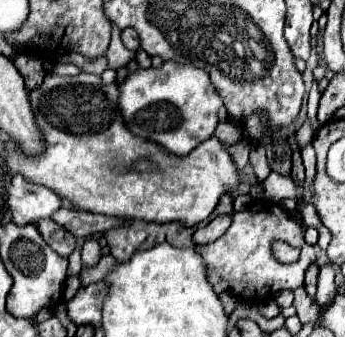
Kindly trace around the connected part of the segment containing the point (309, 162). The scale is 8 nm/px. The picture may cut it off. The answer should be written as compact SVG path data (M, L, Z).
M311 143L302 148L301 156L305 167L305 181L313 191L312 181L316 173L316 155Z

